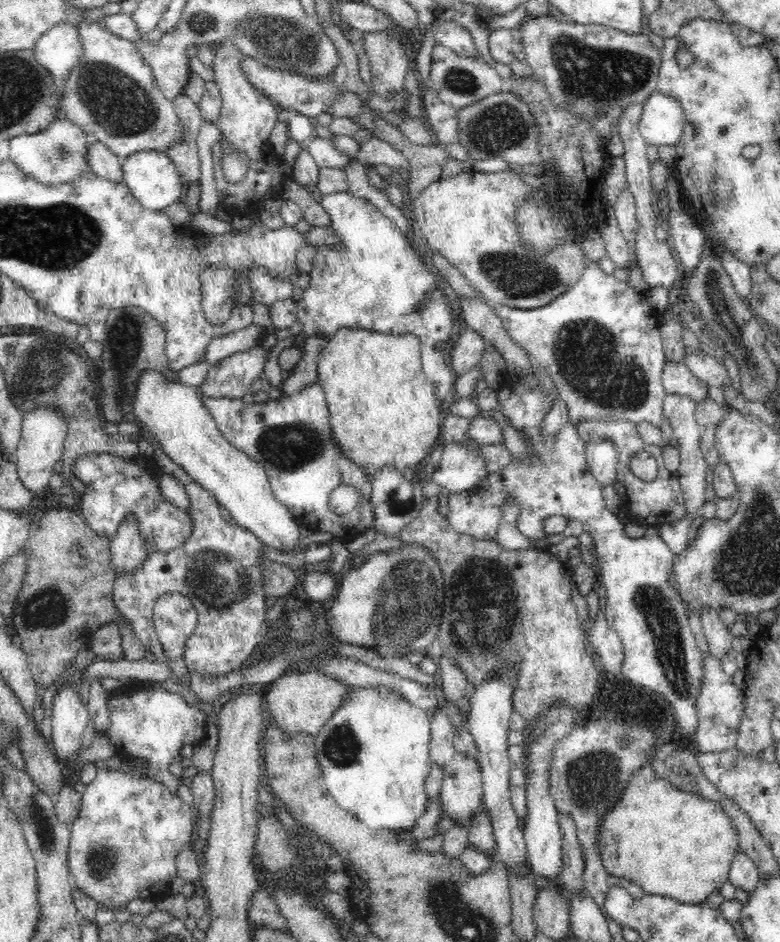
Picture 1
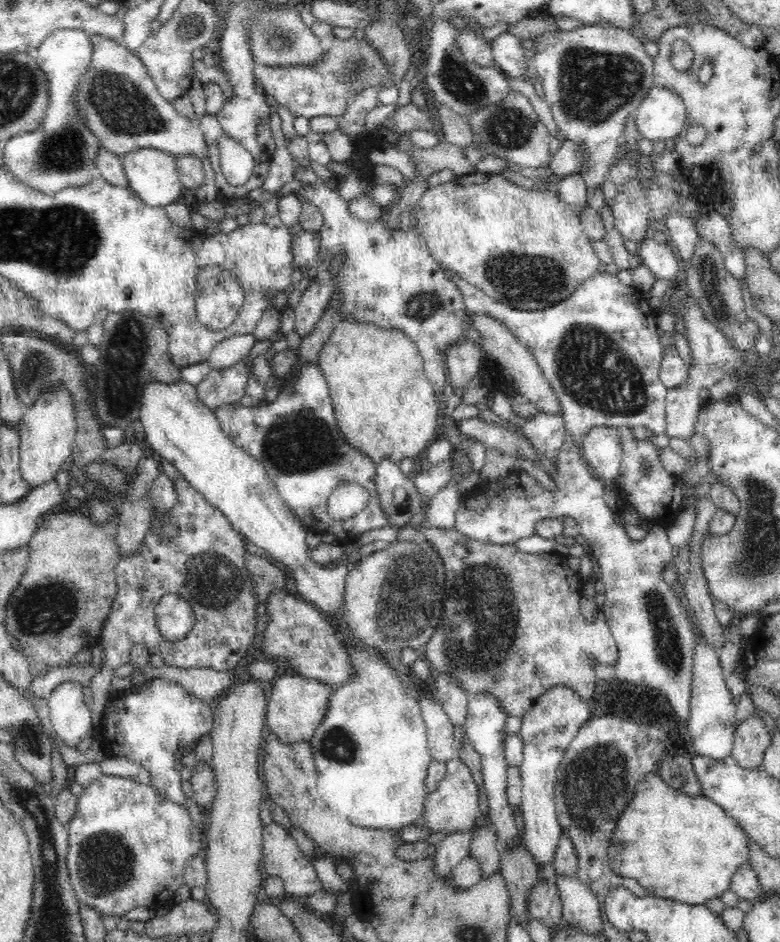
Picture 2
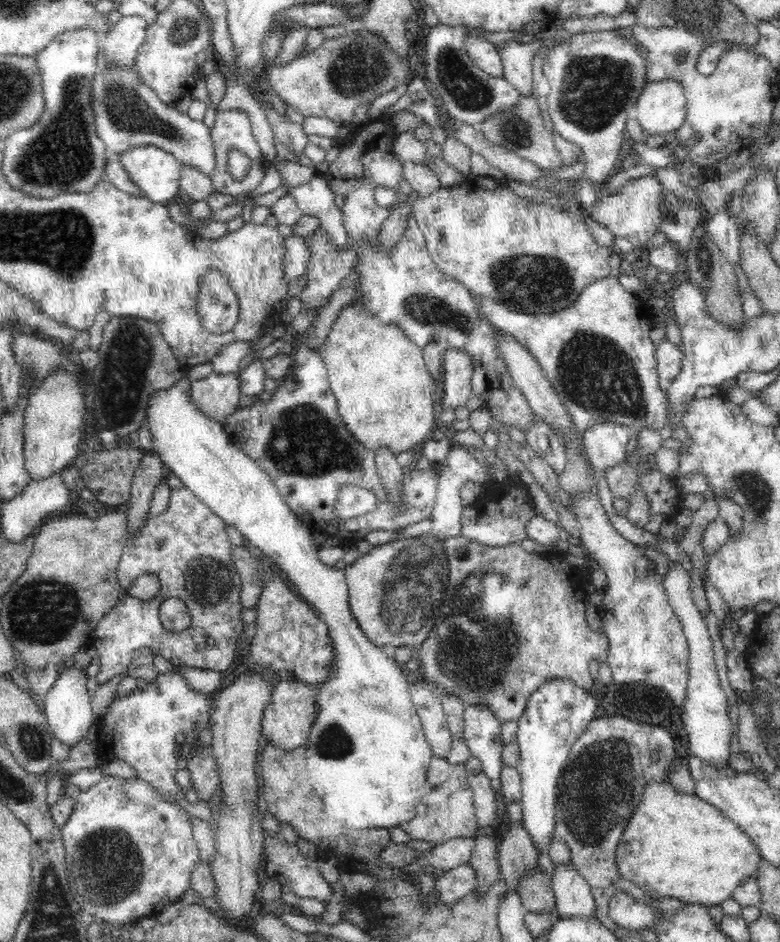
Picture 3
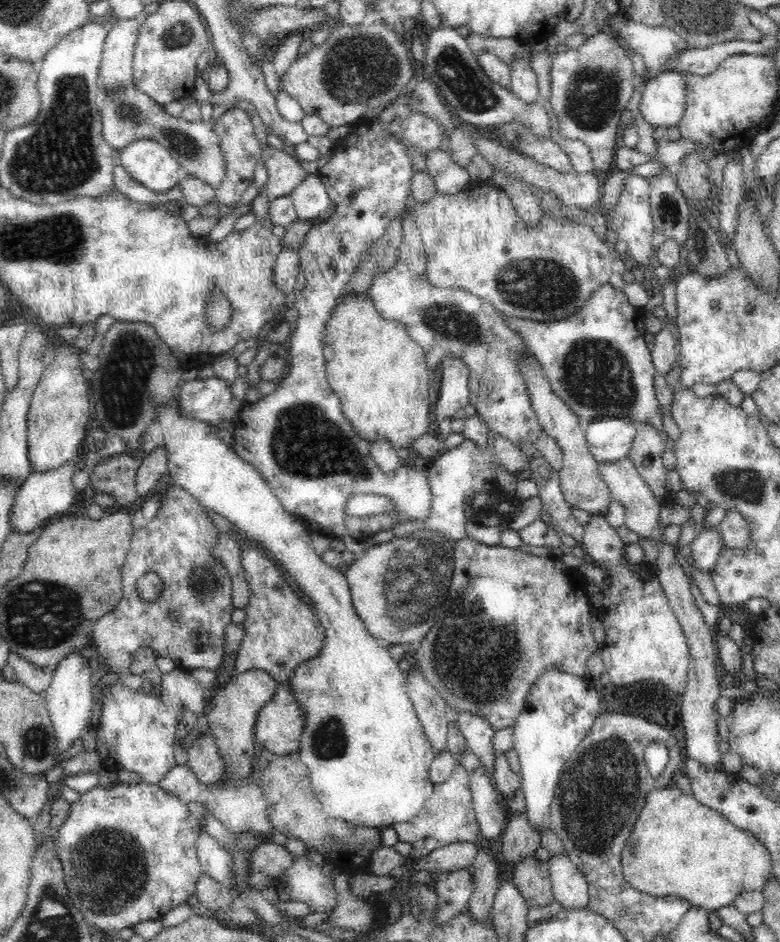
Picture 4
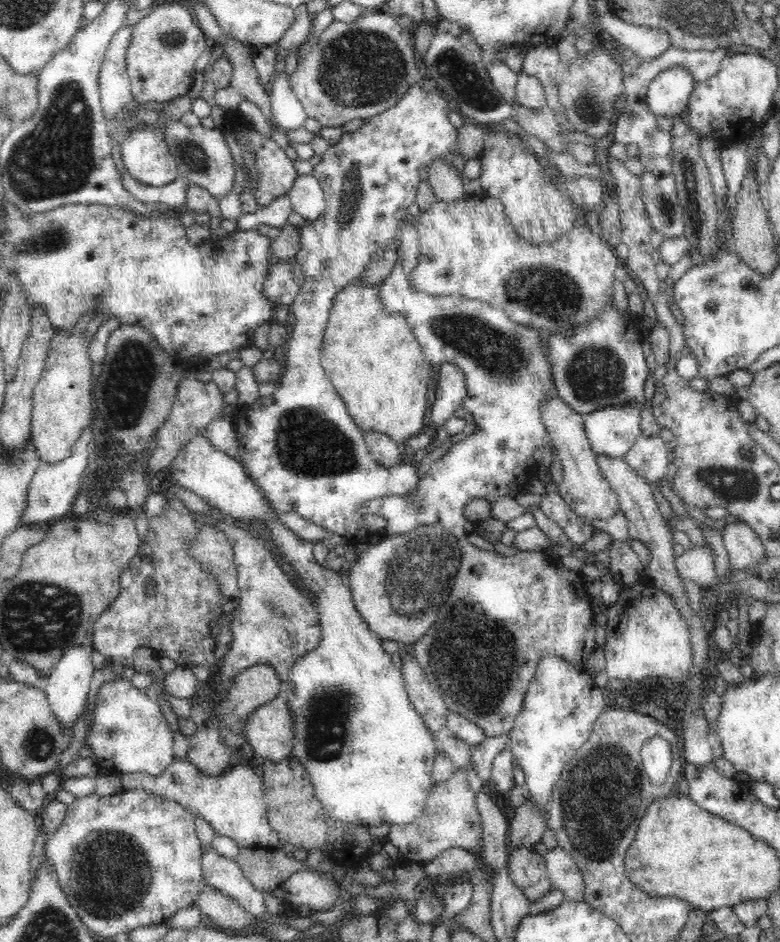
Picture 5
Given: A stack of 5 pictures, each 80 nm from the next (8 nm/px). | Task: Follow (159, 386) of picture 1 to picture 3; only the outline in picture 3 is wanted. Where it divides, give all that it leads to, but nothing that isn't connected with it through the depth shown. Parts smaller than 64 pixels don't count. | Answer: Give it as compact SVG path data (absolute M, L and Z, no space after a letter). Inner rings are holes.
M184 373L183 377L176 383L172 388L168 390L154 390L153 396L149 400L148 408L146 408L146 420L148 426L150 426L151 433L153 435L153 448L152 452L160 455L160 459L164 462L165 466L169 468L208 508L219 516L225 524L234 526L240 534L245 538L249 546L258 548L264 552L264 557L270 556L270 560L274 560L278 564L278 568L282 568L282 572L286 572L285 578L292 578L290 582L296 586L296 590L300 592L300 596L304 598L304 601L316 612L322 623L328 627L330 636L332 638L332 646L336 650L336 668L332 670L332 678L328 678L327 681L321 683L315 683L318 686L318 713L315 716L314 726L308 734L308 742L306 742L306 754L305 759L309 768L309 781L316 793L316 796L324 802L324 810L328 816L348 816L348 812L352 810L354 812L354 818L358 816L358 822L360 822L360 828L381 828L390 829L393 826L399 826L412 820L418 811L418 806L421 800L427 795L430 787L427 782L428 766L433 752L431 751L430 744L425 738L424 728L418 713L416 712L414 703L411 699L411 691L409 690L409 678L407 673L404 671L403 666L395 662L393 658L390 658L388 654L382 652L380 647L377 647L369 639L361 633L360 626L353 619L353 614L349 609L349 588L345 579L345 569L341 565L341 571L337 572L337 566L329 567L324 564L318 558L317 547L312 544L311 530L306 528L306 525L292 512L292 509L284 502L284 499L280 496L277 491L277 486L272 482L267 472L264 472L259 467L259 463L252 460L246 453L242 452L239 447L234 444L228 433L224 430L224 423L214 419L208 418L206 414L200 412L200 409L196 404L192 403L192 391L191 391L191 380L188 379L188 375Z

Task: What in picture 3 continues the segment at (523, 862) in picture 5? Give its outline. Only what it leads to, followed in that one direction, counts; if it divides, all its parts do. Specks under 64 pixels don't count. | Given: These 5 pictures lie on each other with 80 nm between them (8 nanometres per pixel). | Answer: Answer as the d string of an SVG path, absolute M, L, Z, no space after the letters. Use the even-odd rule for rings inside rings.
M538 869L528 872L518 883L517 892L521 896L523 907L530 913L550 912L556 909L552 878Z

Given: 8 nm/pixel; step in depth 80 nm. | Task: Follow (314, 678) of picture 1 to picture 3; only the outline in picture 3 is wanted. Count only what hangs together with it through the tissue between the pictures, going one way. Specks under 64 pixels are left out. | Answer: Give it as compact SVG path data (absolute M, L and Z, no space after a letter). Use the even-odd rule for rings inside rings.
M279 678L271 692L270 702L263 710L262 737L282 750L305 746L318 713L318 686L296 679Z

